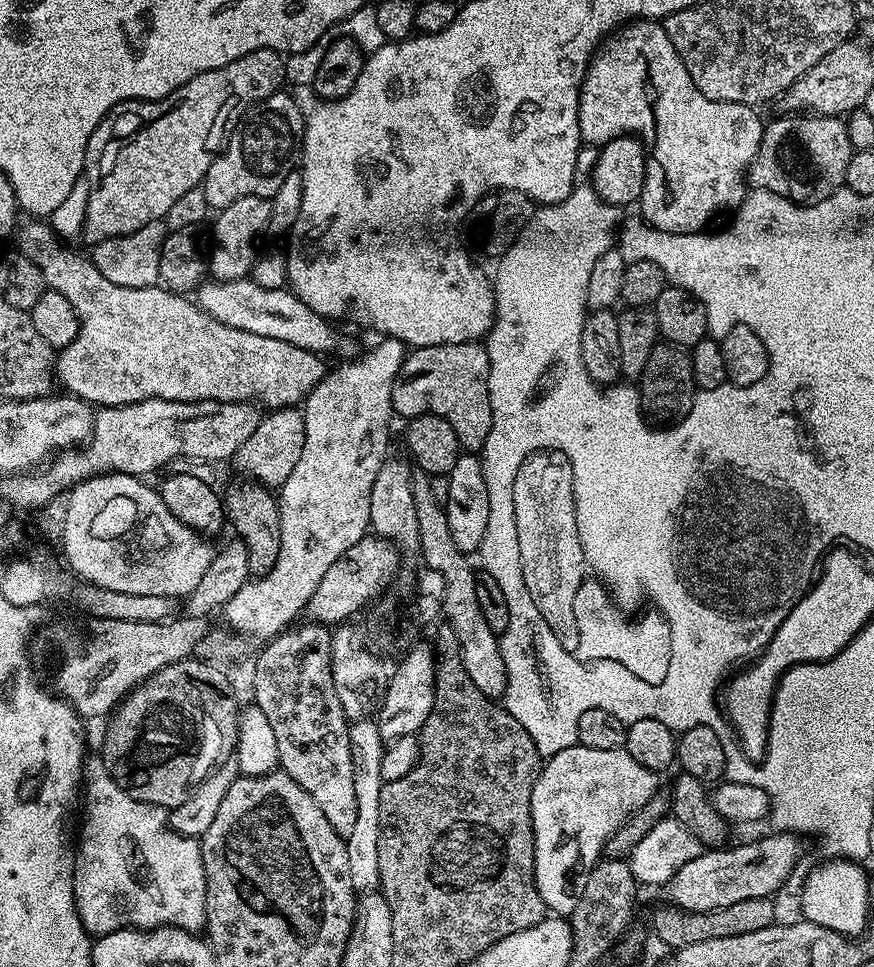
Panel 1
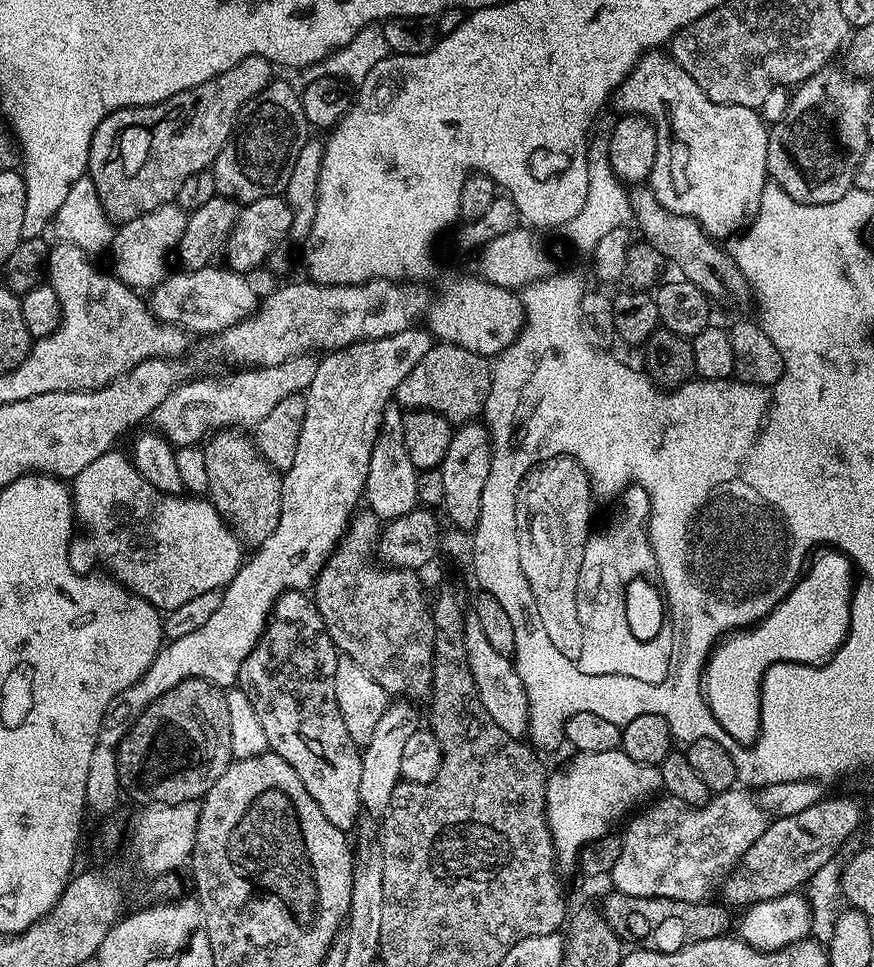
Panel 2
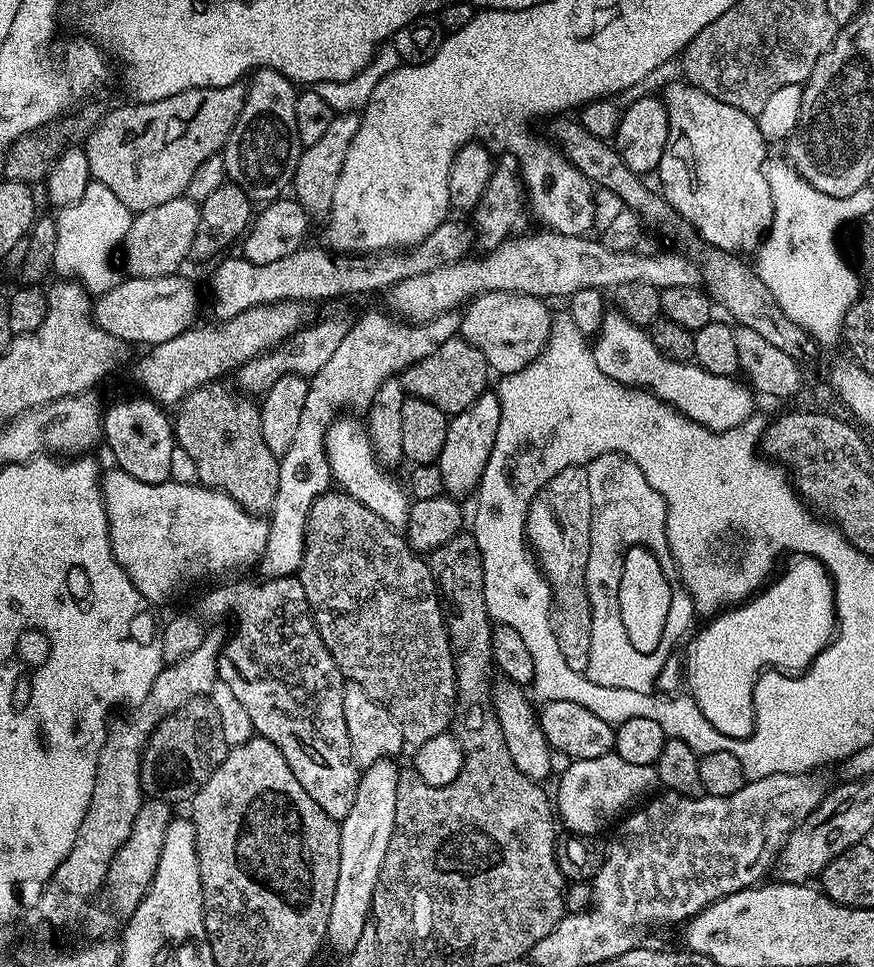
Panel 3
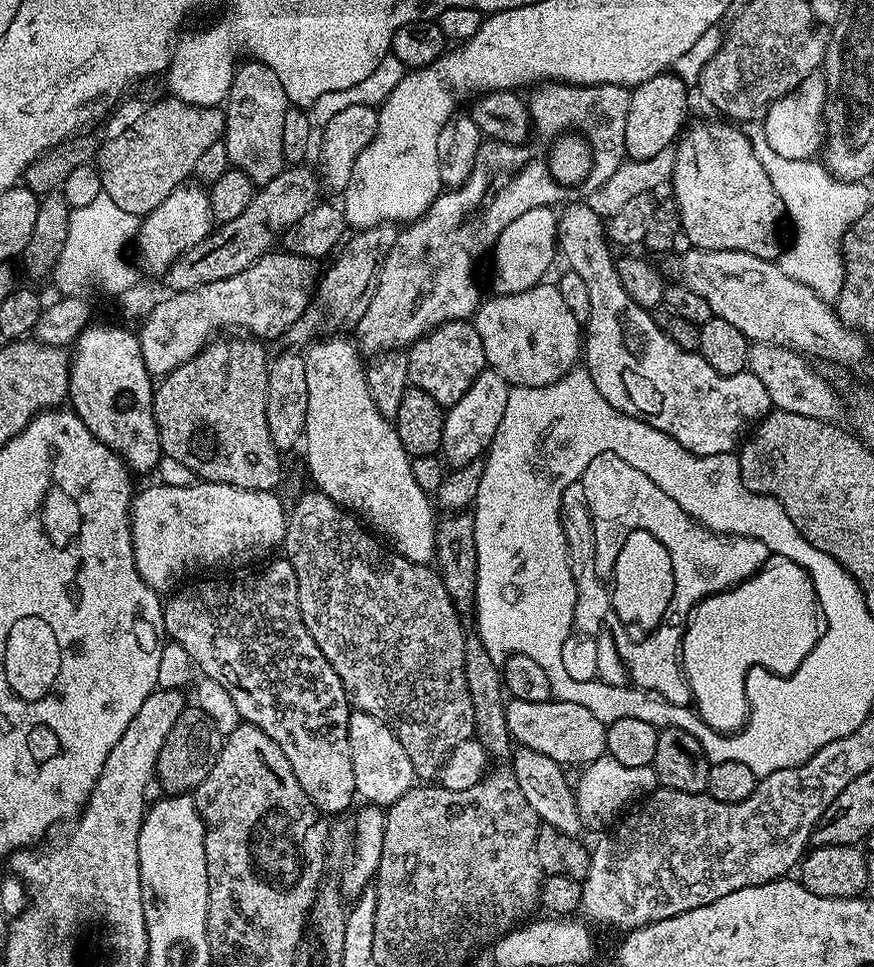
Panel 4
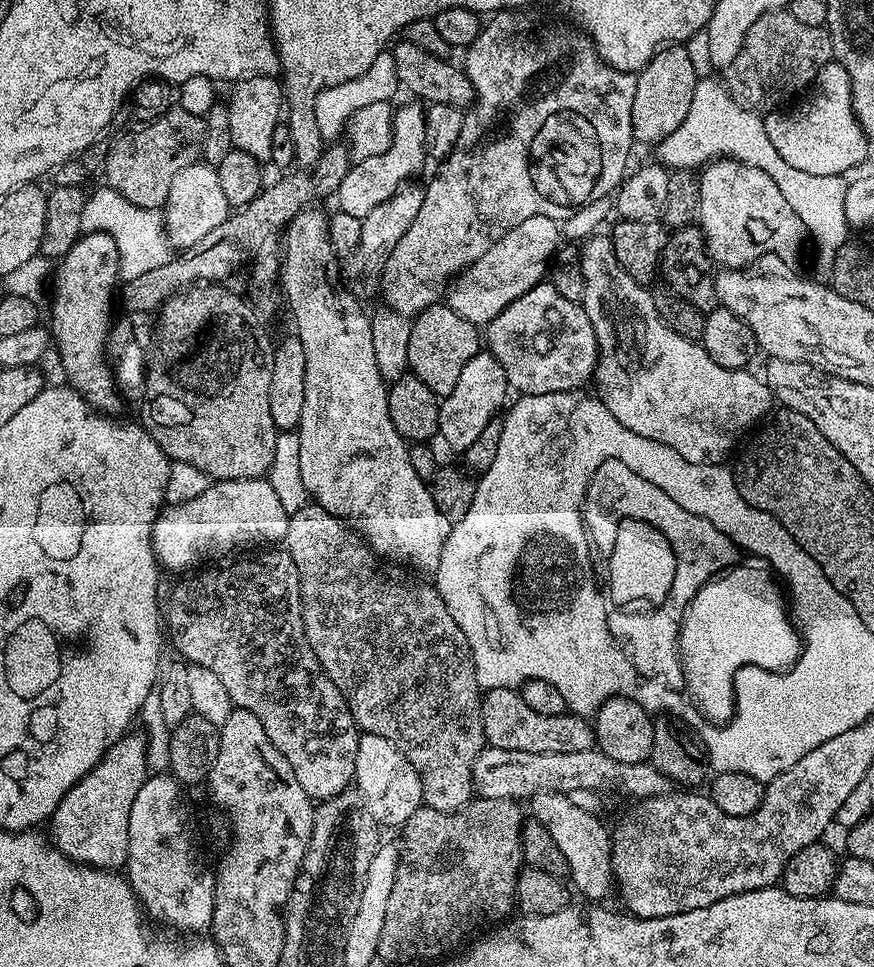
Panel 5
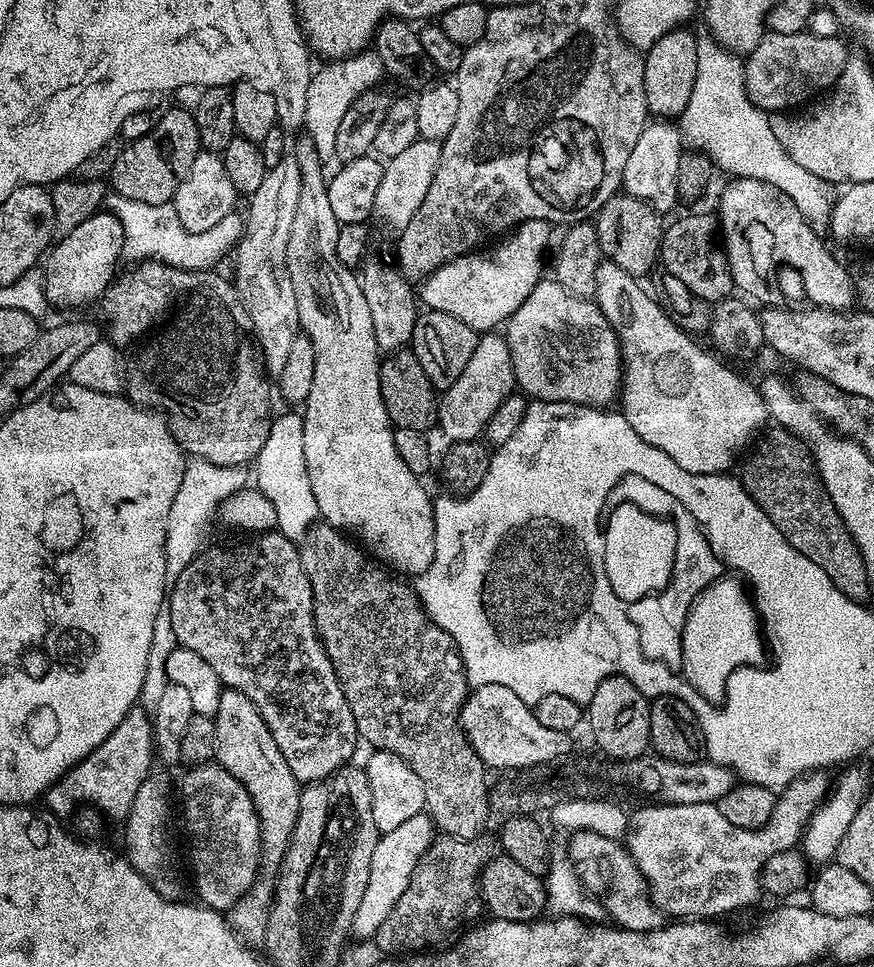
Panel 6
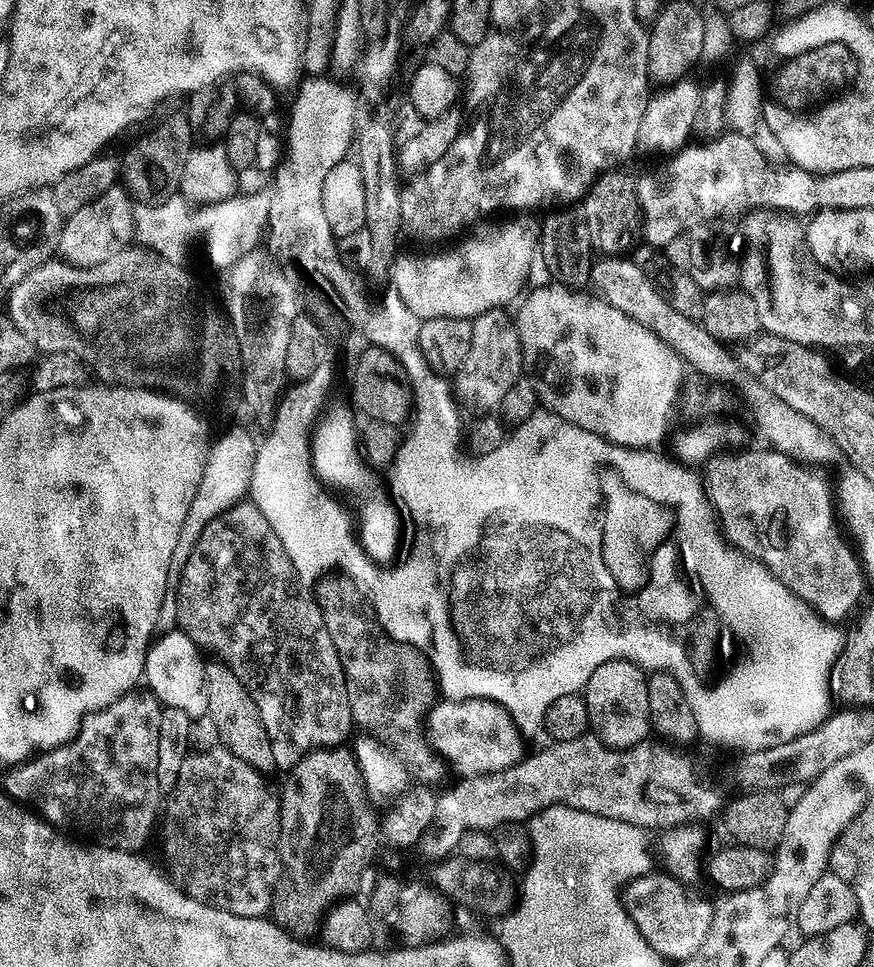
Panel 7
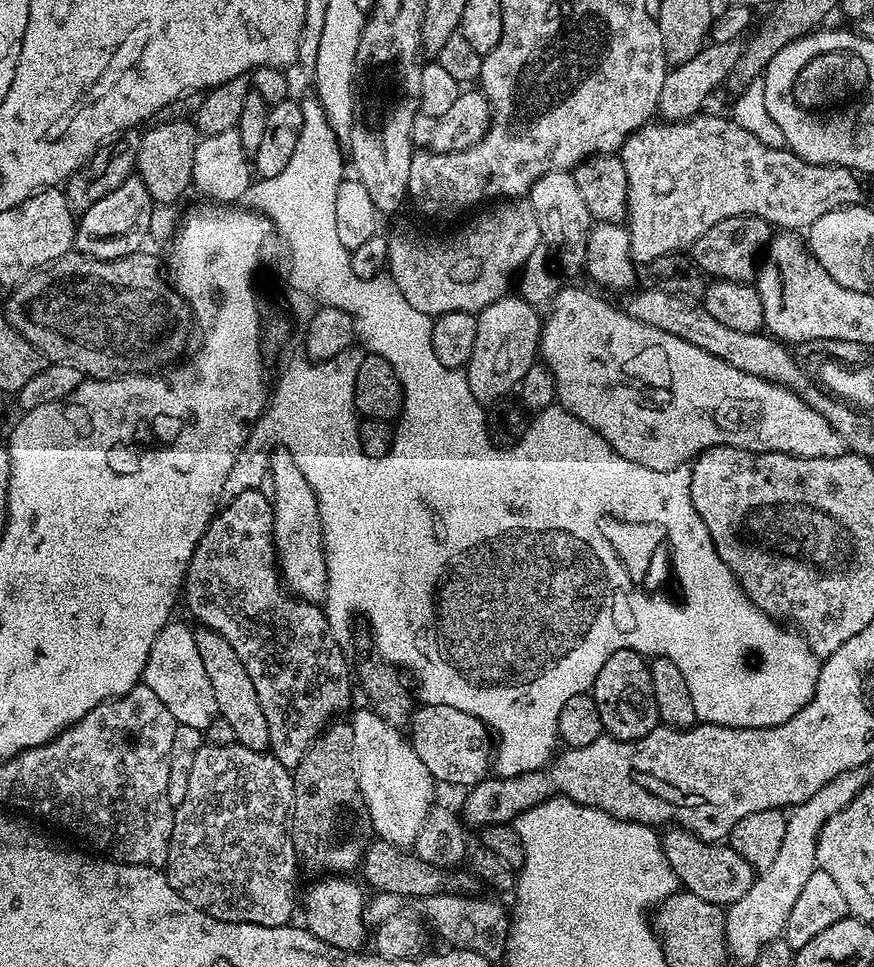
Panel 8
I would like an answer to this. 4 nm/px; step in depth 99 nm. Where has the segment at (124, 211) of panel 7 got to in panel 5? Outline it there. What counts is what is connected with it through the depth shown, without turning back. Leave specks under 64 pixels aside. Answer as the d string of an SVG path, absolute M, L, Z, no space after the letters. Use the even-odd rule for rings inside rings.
M84 232L80 239L70 246L70 250L61 256L54 268L54 279L50 285L50 309L52 308L52 324L50 336L54 341L54 348L60 351L60 364L64 367L67 387L70 387L101 414L116 414L122 405L122 393L117 387L113 369L109 367L110 360L106 355L105 344L108 341L110 325L113 323L112 291L118 288L120 275L120 259L118 246L105 232Z

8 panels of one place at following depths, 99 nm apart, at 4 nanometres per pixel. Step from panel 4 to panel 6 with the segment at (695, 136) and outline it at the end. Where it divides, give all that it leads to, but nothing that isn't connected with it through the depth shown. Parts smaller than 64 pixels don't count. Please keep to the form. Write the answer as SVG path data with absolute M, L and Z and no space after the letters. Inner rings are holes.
M741 176L728 183L732 184L726 185L724 193L720 196L718 219L722 233L722 247L728 256L733 285L739 291L741 288L745 292L741 293L753 301L768 300L776 292L775 286L768 284L768 279L775 274L776 264L785 264L800 275L800 280L804 283L804 292L808 295L809 305L817 308L830 308L833 312L851 309L854 304L854 293L849 269L844 269L836 261L835 254L816 237L817 229L808 223L808 219L800 213L798 206L794 206L794 202L786 198L782 190L761 180Z

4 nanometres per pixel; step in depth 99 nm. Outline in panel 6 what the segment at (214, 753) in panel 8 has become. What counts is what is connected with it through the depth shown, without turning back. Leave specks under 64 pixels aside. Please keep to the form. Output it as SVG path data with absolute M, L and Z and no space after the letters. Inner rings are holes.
M209 762L189 767L187 771L180 784L178 780L178 796L184 799L188 856L192 859L198 900L203 907L224 914L250 891L261 875L260 818L246 786L222 765Z

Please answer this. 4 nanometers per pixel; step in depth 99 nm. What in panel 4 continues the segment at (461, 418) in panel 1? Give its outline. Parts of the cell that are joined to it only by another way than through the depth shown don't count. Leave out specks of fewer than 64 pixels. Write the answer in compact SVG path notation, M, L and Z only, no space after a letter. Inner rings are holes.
M447 320L445 324L427 332L421 340L415 340L407 353L409 385L426 390L426 394L430 394L430 398L434 398L434 402L438 402L445 410L458 402L466 390L470 390L474 378L486 371L488 362L476 325L468 320Z

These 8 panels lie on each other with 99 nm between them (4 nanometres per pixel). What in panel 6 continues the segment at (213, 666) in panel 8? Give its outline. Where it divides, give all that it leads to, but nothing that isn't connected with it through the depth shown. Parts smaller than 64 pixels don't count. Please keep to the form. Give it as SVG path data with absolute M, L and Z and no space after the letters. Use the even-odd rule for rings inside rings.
M224 688L218 700L216 722L216 755L215 763L225 768L250 794L260 818L260 851L265 865L278 866L284 861L290 838L294 834L294 826L300 813L299 780L294 778L294 770L290 770L286 758L282 758L282 750L278 750L278 742L270 734L260 711L242 694L233 688Z

